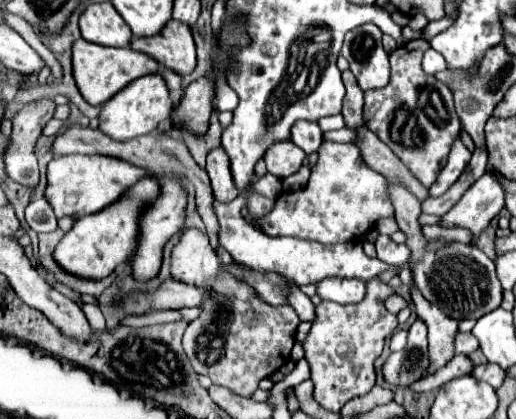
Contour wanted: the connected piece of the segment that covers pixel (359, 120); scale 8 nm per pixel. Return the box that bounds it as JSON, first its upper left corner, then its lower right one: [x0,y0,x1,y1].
[342,71,366,129]

